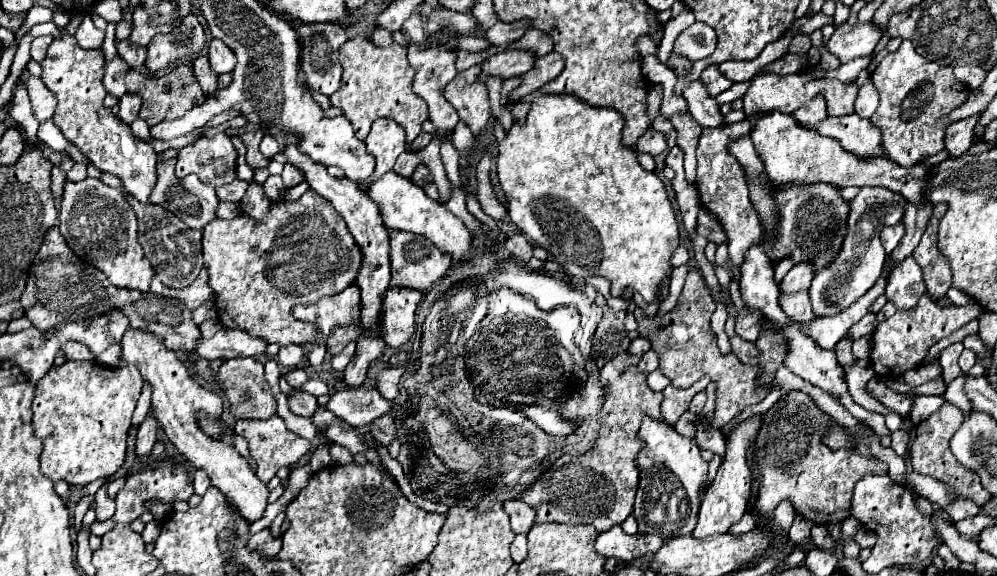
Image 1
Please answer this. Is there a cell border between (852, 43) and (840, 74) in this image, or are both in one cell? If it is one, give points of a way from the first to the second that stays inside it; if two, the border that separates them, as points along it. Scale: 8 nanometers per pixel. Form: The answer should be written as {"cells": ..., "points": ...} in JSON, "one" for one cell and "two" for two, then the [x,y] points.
{"cells":"two","points":[[842,63],[846,64],[847,62],[854,60],[855,58],[872,55]]}

